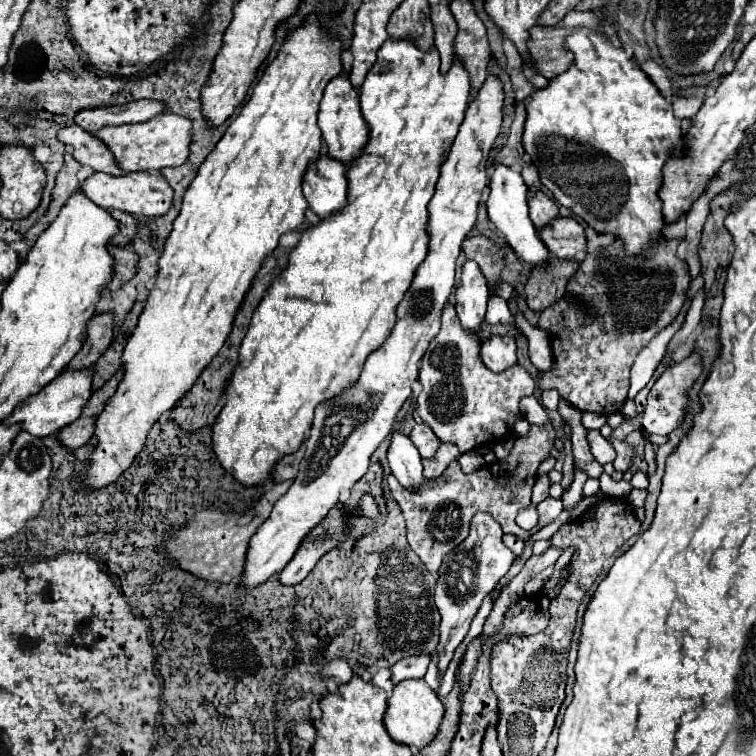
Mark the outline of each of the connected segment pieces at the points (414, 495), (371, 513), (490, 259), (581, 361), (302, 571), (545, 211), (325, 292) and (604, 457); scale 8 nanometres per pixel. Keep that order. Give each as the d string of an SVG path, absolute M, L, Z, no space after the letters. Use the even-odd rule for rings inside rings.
M546 422L542 426L532 424L526 436L516 438L514 448L506 460L494 462L494 464L490 464L490 468L486 464L472 474L464 474L460 470L460 464L454 462L446 468L446 472L442 476L438 476L434 480L424 480L424 484L418 492L410 492L408 488L402 488L402 484L398 484L398 480L392 474L388 476L390 494L398 502L400 510L404 514L406 526L408 526L408 544L412 546L414 552L418 552L420 560L424 562L424 566L430 572L438 572L442 558L450 550L454 550L458 544L462 544L462 540L466 540L468 530L470 530L470 520L478 510L488 512L502 526L504 534L514 534L522 540L528 540L540 528L544 528L546 524L550 524L558 518L558 514L564 509L562 499L549 496L538 506L540 520L538 520L536 528L526 532L516 524L518 510L522 510L530 504L532 486L536 482L536 470L538 470L540 462L550 454L554 440L556 440L556 432L550 422Z
M364 496L364 500L362 500L362 514L366 516L366 518L378 518L380 514L378 514L378 506L376 506L376 502L374 502L374 498L372 496Z
M476 236L476 238L466 238L462 244L462 250L466 258L474 260L480 264L488 284L496 284L502 272L502 262L504 262L504 250L500 250L494 242L490 242L486 236Z
M660 238L656 246L650 246L640 256L628 254L620 244L586 254L586 258L580 262L578 272L574 272L574 276L568 280L564 298L540 314L538 328L550 334L554 354L552 368L540 372L538 376L540 390L558 390L558 394L580 412L596 412L608 416L622 410L630 384L630 368L636 354L678 316L684 304L686 290L690 286L690 274L688 264L676 256L678 244L680 240ZM618 318L648 318L648 324L626 328L618 324Z
M332 508L332 512L302 540L302 546L298 548L296 556L286 564L286 568L280 572L278 580L284 586L296 586L300 584L316 566L316 562L336 548L340 540L344 540L346 534L346 524L344 524L344 514L338 508Z
M536 192L528 196L528 206L530 206L530 220L534 226L540 230L544 228L550 220L558 218L558 206L554 200L550 200L544 192Z
M386 40L384 46L378 52L378 60L374 64L374 68L368 72L362 88L360 88L360 104L362 104L362 116L368 124L368 142L362 148L360 156L356 160L350 162L346 178L348 178L348 198L346 204L338 210L332 212L328 218L320 220L316 226L308 226L296 248L290 252L288 256L288 266L272 280L270 288L266 290L262 302L258 304L250 328L242 340L240 346L240 358L238 364L234 368L234 372L230 374L230 380L226 384L226 402L212 426L212 448L214 454L218 458L218 462L222 464L222 468L234 476L236 482L240 482L246 488L262 488L272 472L274 466L288 454L298 452L298 448L302 446L302 442L306 440L306 432L312 428L312 420L314 420L314 410L318 404L328 402L336 396L340 396L346 388L350 388L358 376L360 370L368 358L370 352L374 352L380 344L384 344L386 336L390 334L390 328L394 326L394 312L396 306L400 304L402 296L406 294L406 288L410 286L414 272L418 268L418 264L424 260L424 256L428 254L428 232L426 232L426 224L428 224L428 202L434 196L434 186L438 182L440 176L440 166L444 164L450 146L458 134L458 126L464 120L464 112L468 108L468 98L470 98L470 78L468 72L462 68L460 60L454 60L454 66L446 72L440 74L440 56L438 52L432 48L432 52L422 52L418 50L412 42L408 40Z
M590 430L590 432L588 432L588 444L590 444L592 456L594 456L596 462L600 462L602 466L608 464L608 462L612 462L612 460L616 458L616 452L614 452L612 444L610 444L606 438L602 438L602 434L600 434L598 430Z

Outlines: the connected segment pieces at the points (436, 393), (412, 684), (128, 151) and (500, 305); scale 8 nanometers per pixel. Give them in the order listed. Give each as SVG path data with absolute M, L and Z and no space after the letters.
M446 306L442 328L422 358L420 382L424 390L416 398L416 412L442 442L456 444L462 454L512 434L514 422L520 418L520 398L536 390L536 380L520 364L514 364L506 372L492 372L482 364L478 354L480 342L474 336L466 336L454 306Z
M402 680L402 684L394 686L392 696L388 698L384 726L396 742L410 746L412 752L418 752L434 740L438 726L442 722L442 716L444 716L442 702L438 700L436 692L424 680Z
M162 112L146 122L140 124L124 124L124 126L106 126L94 132L98 140L102 140L110 152L114 154L116 164L124 172L136 172L136 170L162 170L166 166L180 166L186 162L190 154L190 136L192 136L192 122L184 116L176 116L172 112Z
M492 296L488 300L488 312L486 312L488 324L514 324L514 316L508 308L508 302L500 296Z

